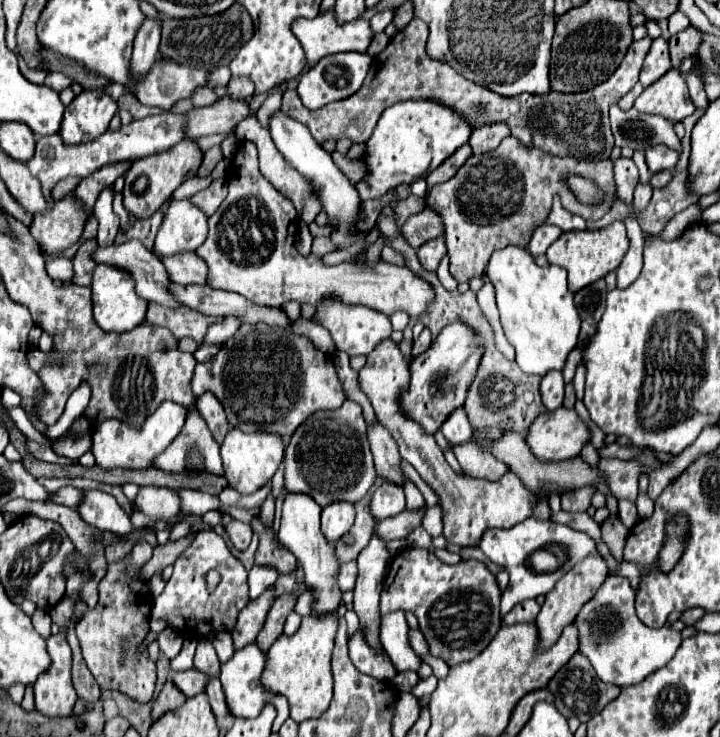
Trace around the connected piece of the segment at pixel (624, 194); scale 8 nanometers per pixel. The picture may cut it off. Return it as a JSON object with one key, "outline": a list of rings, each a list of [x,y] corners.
{"outline":[[[632,158],[614,160],[614,180],[616,180],[618,198],[624,204],[630,204],[634,198],[634,188],[638,184],[638,168],[632,162]]]}

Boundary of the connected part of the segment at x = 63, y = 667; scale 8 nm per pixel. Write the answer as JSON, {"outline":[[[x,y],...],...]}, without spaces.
{"outline":[[[64,630],[46,640],[52,664],[34,682],[36,708],[46,716],[70,716],[76,702],[76,690],[72,686],[72,652]]]}

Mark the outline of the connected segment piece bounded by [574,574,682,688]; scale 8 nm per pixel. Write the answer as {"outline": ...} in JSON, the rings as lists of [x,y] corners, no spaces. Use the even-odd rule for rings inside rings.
{"outline":[[[610,574],[598,592],[580,608],[574,626],[578,628],[578,650],[590,660],[598,678],[622,688],[642,682],[650,672],[664,666],[682,642],[680,634],[672,628],[648,628],[640,622],[634,608],[634,588],[628,578],[616,574]]]}

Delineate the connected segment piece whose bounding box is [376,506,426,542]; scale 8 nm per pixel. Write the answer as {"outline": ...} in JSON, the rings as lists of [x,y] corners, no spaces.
{"outline":[[[426,506],[418,508],[418,510],[404,510],[398,516],[392,518],[384,518],[380,522],[376,522],[376,532],[386,540],[394,540],[394,538],[406,538],[414,528],[422,526],[422,518],[426,514]]]}

